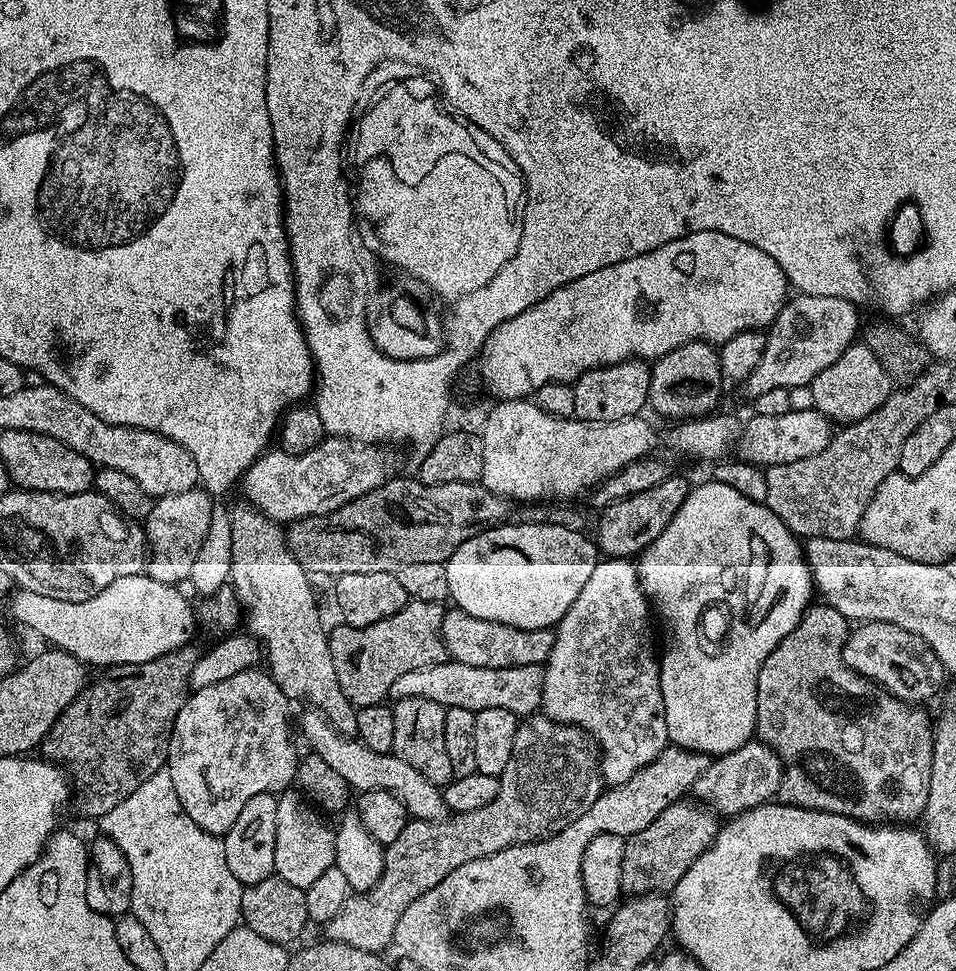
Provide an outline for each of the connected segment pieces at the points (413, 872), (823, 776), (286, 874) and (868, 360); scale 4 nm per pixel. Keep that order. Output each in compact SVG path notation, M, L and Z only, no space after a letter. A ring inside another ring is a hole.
M533 714L517 723L510 762L506 762L506 770L502 770L498 779L500 789L494 802L482 806L482 810L470 810L442 820L409 819L402 834L398 834L398 838L394 838L394 842L384 849L382 878L378 878L370 891L349 895L344 901L343 912L326 925L327 939L367 952L383 953L384 947L395 941L398 918L402 918L406 906L410 906L414 898L422 898L426 890L434 890L434 886L438 886L438 882L442 882L446 874L458 870L458 866L466 866L466 862L498 854L498 850L506 850L515 844L545 840L548 836L558 834L566 826L582 818L582 814L586 814L586 810L594 806L602 791L600 757L592 737L581 728L575 728L572 724L557 724L543 714Z
M816 602L804 613L803 618L778 642L776 649L769 654L766 662L762 662L762 670L758 670L758 690L756 691L756 730L755 735L769 744L780 756L784 764L784 777L780 779L779 799L785 804L793 804L795 808L813 808L819 812L842 814L851 820L861 820L864 824L873 826L904 826L909 822L916 822L924 815L928 787L930 786L930 770L932 769L932 741L934 739L933 721L928 721L928 716L920 706L906 704L902 700L884 698L877 708L864 708L857 716L844 716L844 642L846 639L846 621L838 610L828 604Z
M285 790L278 796L278 834L274 834L275 875L281 876L290 886L305 889L314 886L318 877L330 870L336 862L336 833L323 820L325 817L299 791Z
M863 342L850 345L838 362L826 366L826 370L814 378L810 387L812 407L840 426L853 424L856 420L874 414L894 391L894 383L882 368L882 363L874 358L874 350L870 350Z

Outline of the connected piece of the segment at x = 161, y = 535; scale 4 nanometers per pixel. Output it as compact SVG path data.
M200 486L159 497L153 503L148 519L142 524L148 542L147 575L158 582L173 585L179 585L180 580L184 582L189 579L199 547L210 529L213 505L213 497Z

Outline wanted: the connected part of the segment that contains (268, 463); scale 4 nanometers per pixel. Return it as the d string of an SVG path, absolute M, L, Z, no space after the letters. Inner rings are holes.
M325 438L314 450L306 450L306 454L290 454L283 450L272 451L265 451L256 457L256 461L244 471L242 485L244 484L243 499L257 508L263 516L269 516L277 522L325 516L346 506L351 500L370 494L370 490L378 490L397 475L396 456L392 453L395 451L382 444L357 444L356 441L347 438Z

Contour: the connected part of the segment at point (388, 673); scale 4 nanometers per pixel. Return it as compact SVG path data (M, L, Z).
M409 600L405 608L398 610L398 614L390 614L390 618L382 618L382 622L374 622L374 626L355 628L340 622L337 623L336 629L328 632L330 658L334 658L334 674L338 674L338 686L342 686L342 694L350 698L355 708L385 703L389 699L392 684L398 682L402 674L410 674L410 670L429 668L432 664L443 664L449 659L442 634L445 611L444 604Z

